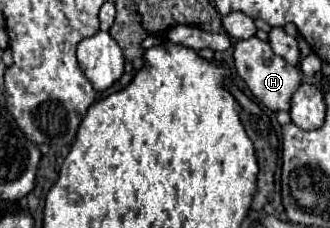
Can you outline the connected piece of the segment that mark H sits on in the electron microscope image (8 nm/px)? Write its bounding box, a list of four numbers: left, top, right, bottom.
[235,37,301,111]

